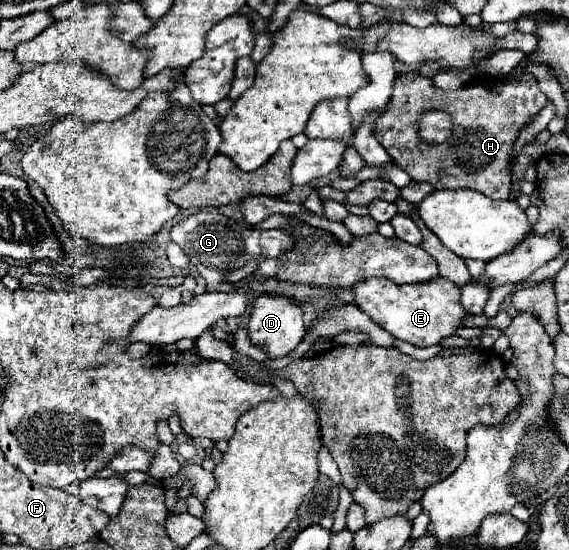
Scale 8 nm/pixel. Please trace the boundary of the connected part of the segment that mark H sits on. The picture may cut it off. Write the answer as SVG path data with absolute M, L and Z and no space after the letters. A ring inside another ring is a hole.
M404 73L398 75L394 83L394 93L390 99L390 105L382 113L382 117L376 121L376 139L386 149L390 159L404 169L414 181L426 181L434 189L474 189L490 199L504 201L510 197L512 189L512 177L510 177L510 161L512 161L512 147L514 141L526 125L534 121L534 117L540 113L540 109L546 103L546 95L540 93L536 85L536 77L532 75L518 75L512 81L506 81L502 89L490 87L488 81L472 83L454 91L442 91L432 85L430 79L418 75L418 73ZM424 111L444 111L452 115L452 135L444 143L426 143L418 137L418 119Z

